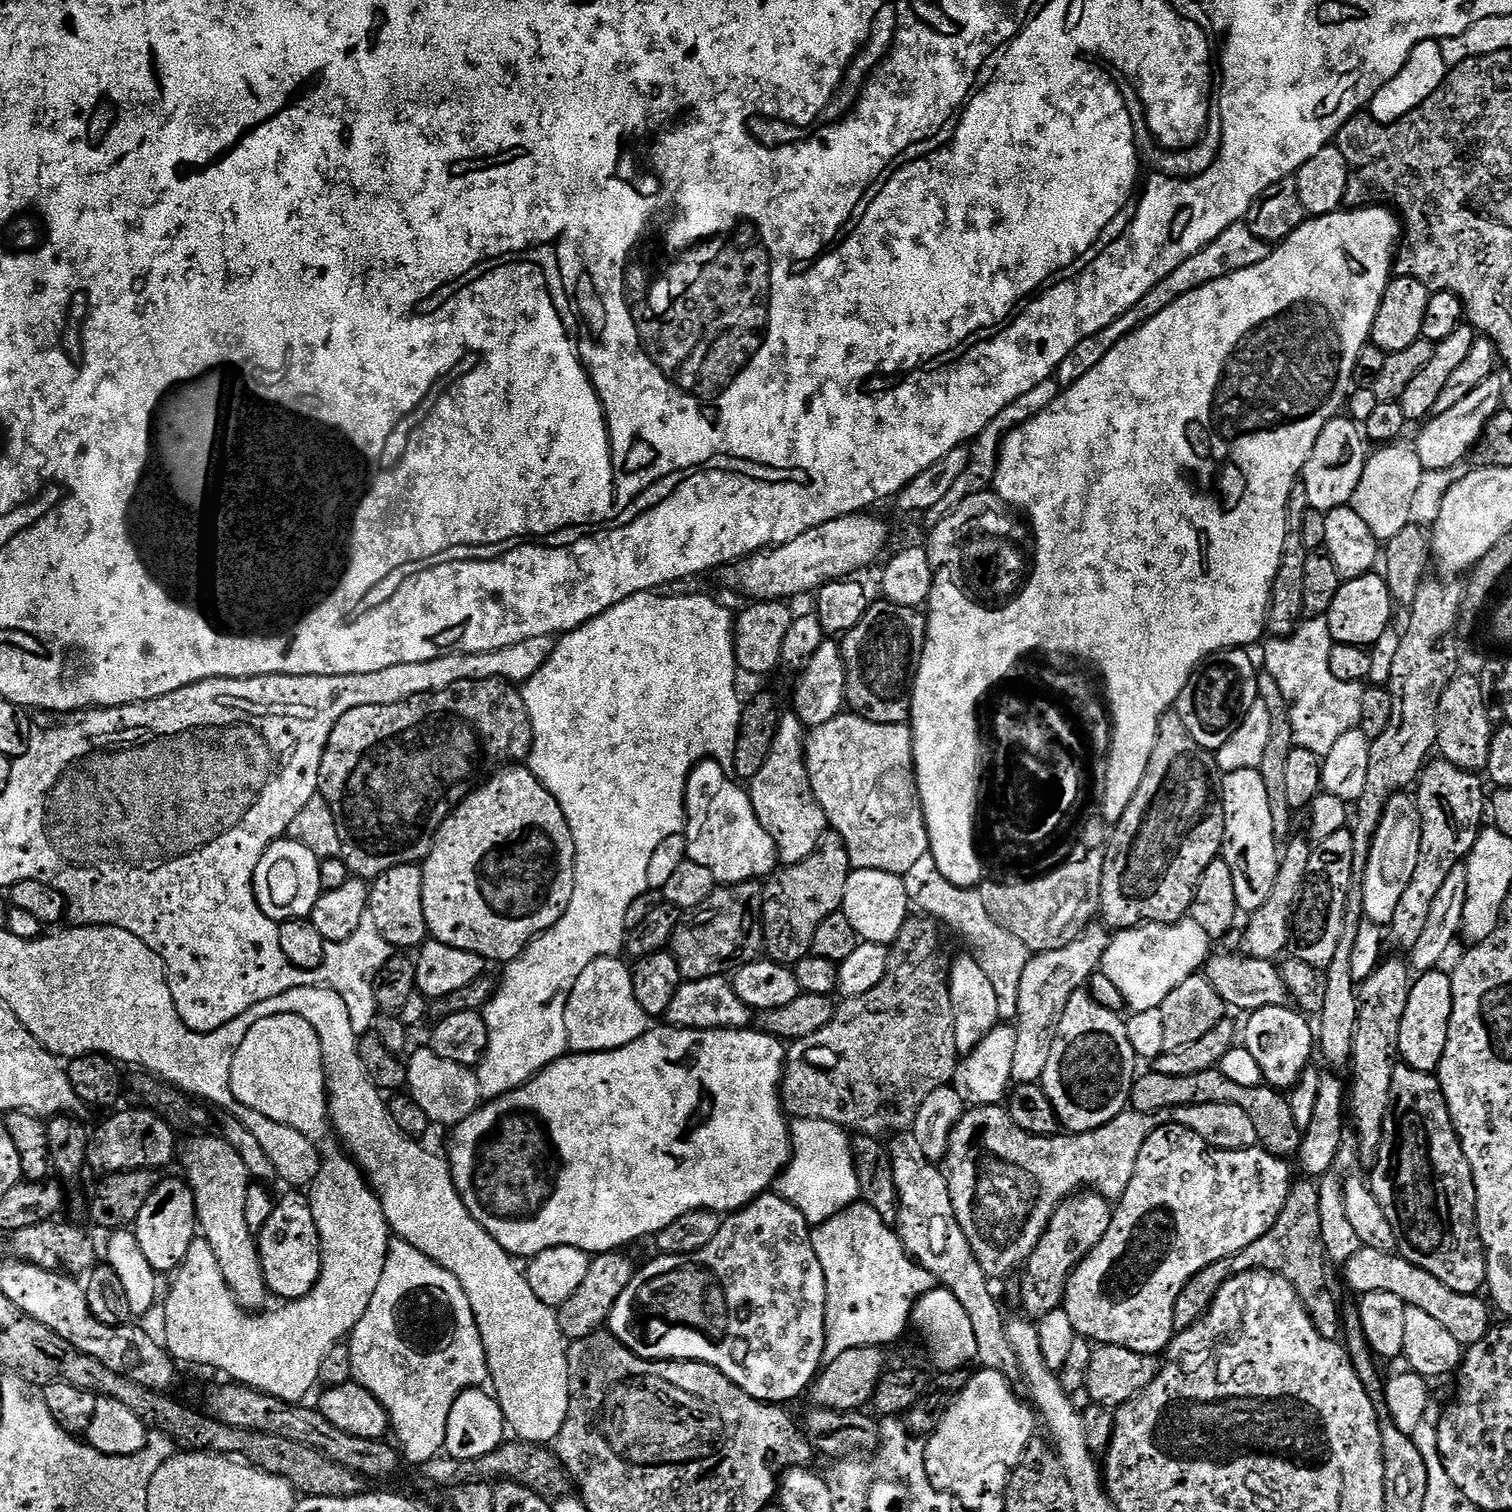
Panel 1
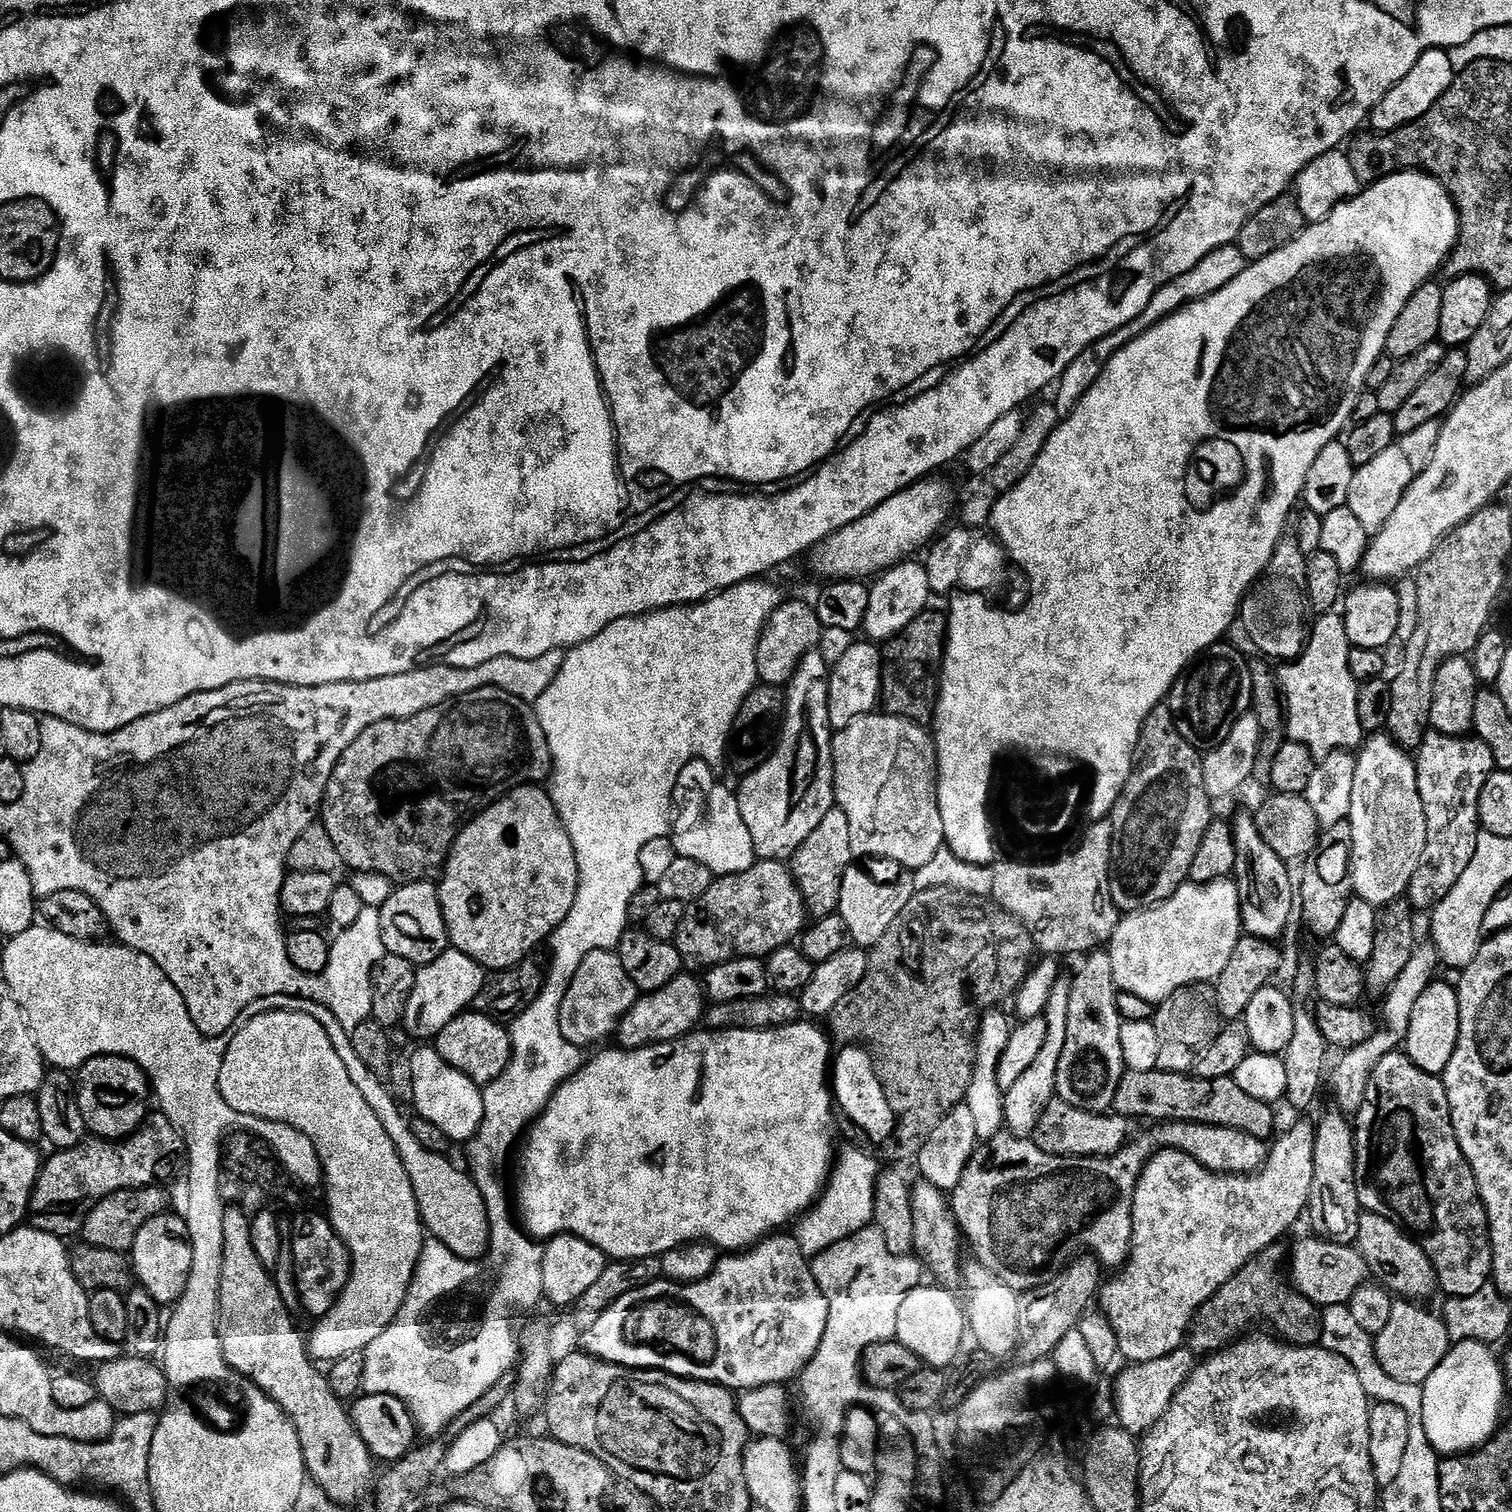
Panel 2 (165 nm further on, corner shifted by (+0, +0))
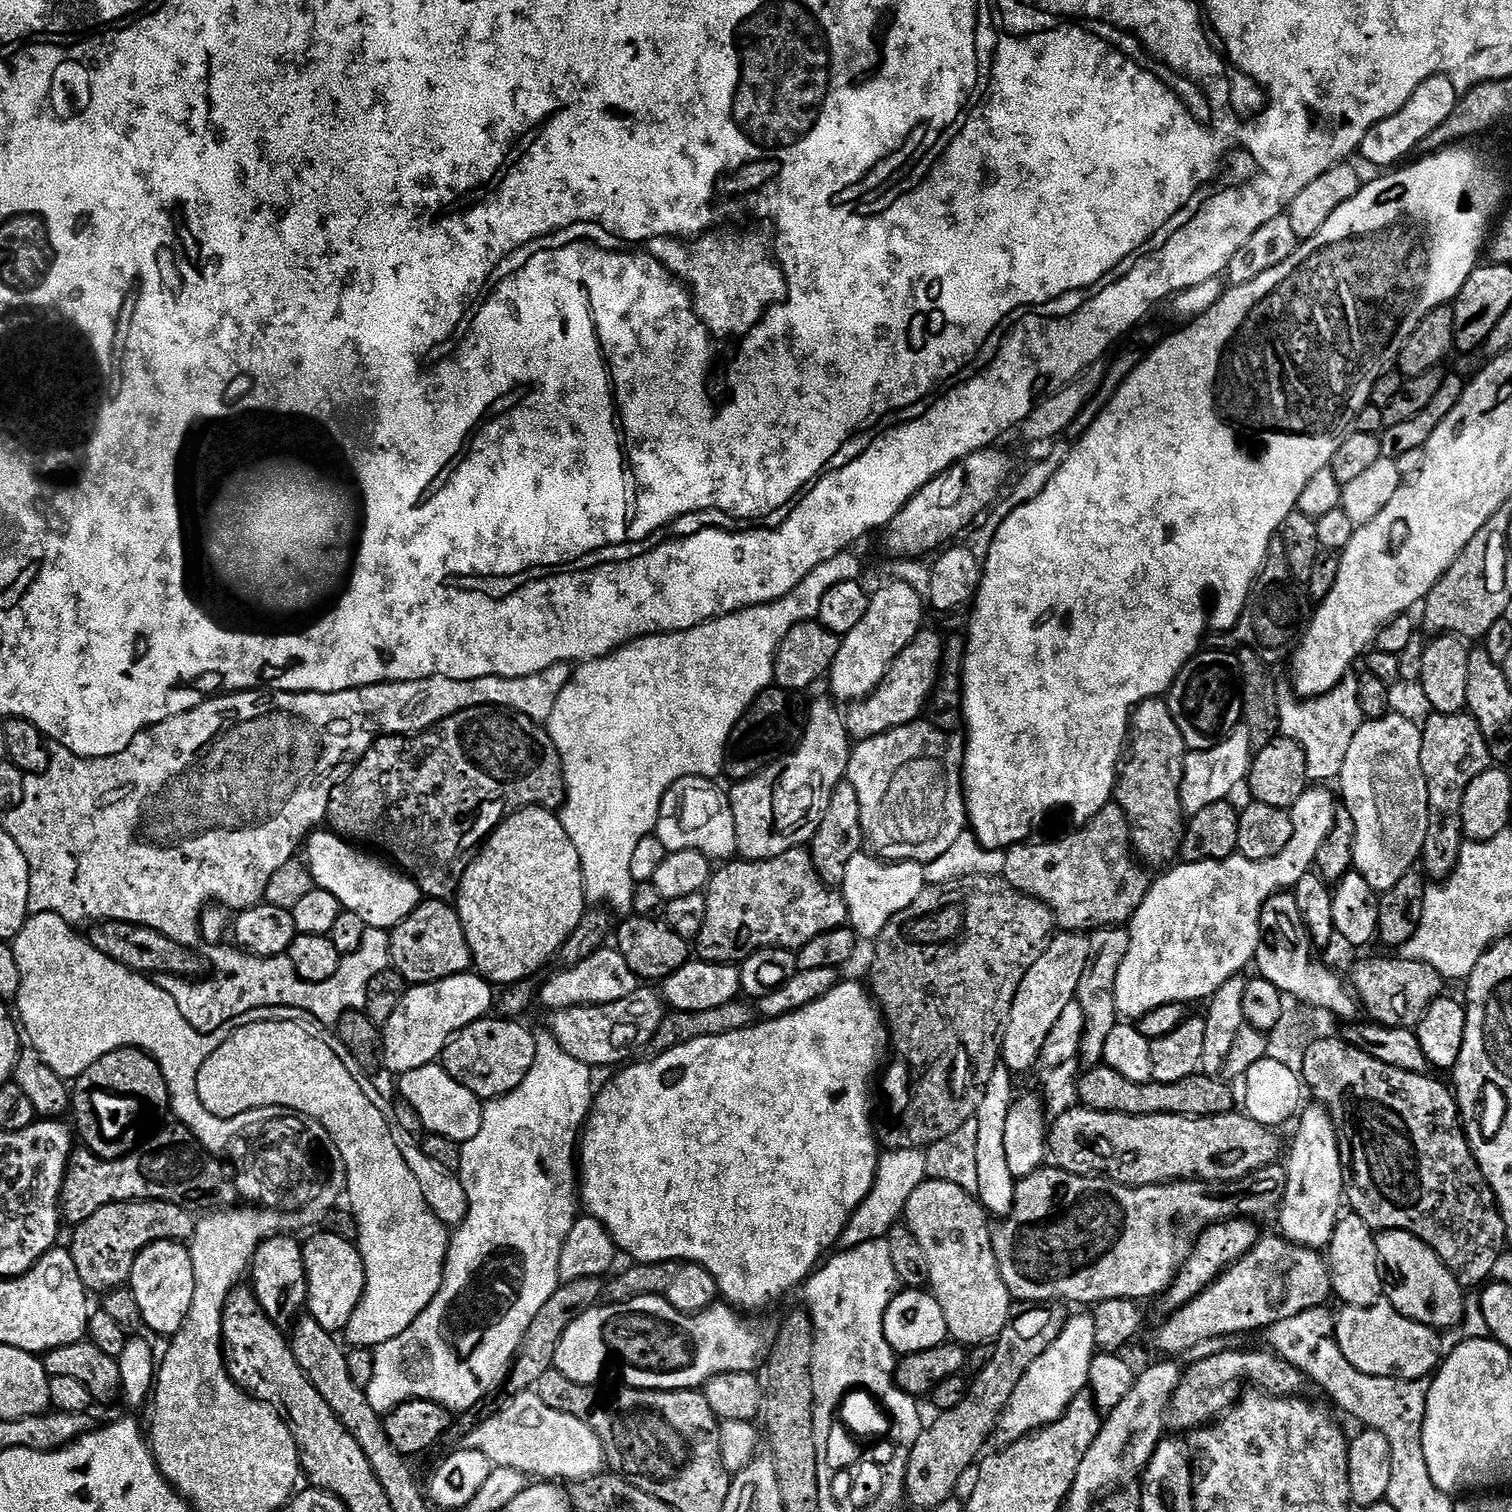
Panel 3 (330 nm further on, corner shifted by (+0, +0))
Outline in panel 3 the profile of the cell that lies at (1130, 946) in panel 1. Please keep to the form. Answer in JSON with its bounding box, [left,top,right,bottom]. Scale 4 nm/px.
[1114,786,1338,1021]

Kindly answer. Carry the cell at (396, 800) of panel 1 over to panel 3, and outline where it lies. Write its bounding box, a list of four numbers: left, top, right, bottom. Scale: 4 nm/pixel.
[327,706,566,901]

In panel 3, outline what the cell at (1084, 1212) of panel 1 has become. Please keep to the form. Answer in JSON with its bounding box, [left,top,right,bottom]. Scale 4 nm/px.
[905,1302,1070,1510]

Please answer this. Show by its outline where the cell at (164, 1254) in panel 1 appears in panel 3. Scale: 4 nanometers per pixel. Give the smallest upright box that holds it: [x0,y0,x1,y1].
[130,1240,194,1338]

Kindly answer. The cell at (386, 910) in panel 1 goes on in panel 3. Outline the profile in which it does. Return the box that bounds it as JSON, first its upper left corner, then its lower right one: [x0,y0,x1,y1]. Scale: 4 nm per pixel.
[390,899,472,985]

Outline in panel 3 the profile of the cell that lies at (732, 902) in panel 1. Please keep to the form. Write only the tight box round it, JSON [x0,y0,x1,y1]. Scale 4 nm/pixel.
[694,847,848,965]

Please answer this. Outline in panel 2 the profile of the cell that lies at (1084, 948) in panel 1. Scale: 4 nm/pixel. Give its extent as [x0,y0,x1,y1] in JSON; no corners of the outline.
[1004,978,1071,1137]

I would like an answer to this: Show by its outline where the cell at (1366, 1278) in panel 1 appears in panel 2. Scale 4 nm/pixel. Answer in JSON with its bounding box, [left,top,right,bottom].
[1291,1239,1369,1310]

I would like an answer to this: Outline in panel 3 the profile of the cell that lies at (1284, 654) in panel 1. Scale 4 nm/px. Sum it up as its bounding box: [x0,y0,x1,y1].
[1277,677,1366,784]

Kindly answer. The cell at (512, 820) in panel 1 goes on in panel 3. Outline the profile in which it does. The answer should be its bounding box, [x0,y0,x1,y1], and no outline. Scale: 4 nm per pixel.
[454,808,586,986]

